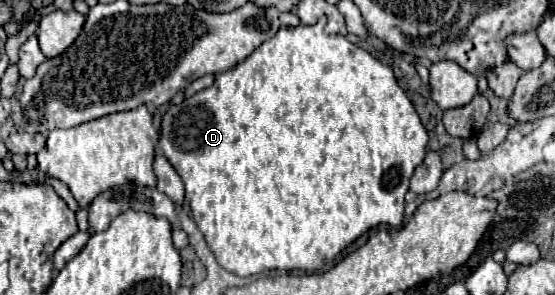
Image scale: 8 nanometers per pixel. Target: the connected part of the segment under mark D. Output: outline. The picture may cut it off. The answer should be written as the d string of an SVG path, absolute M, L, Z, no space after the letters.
M321 17L315 25L281 27L277 35L263 45L259 45L245 61L233 69L215 77L215 83L193 97L185 99L181 105L171 105L161 121L159 147L161 153L175 167L185 183L185 199L189 203L193 221L203 233L207 245L215 253L221 267L235 275L255 275L263 271L319 271L325 263L331 263L345 247L377 225L397 227L403 223L405 193L409 189L409 179L417 165L421 165L427 147L427 131L415 113L413 103L405 91L397 85L391 67L383 65L371 57L365 49L353 45L343 35L331 35L325 31L327 19Z

